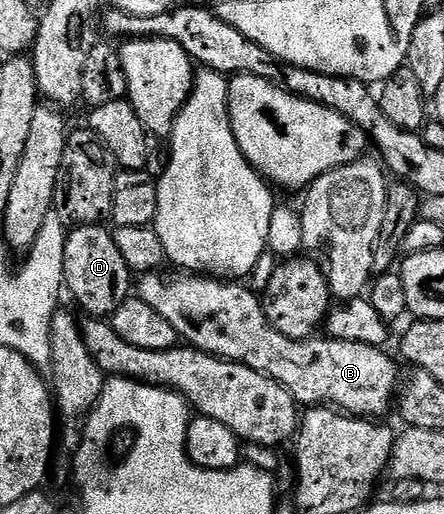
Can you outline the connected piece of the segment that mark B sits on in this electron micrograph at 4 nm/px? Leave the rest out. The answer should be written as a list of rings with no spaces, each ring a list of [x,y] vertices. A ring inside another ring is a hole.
[[[164,271],[145,272],[138,281],[138,295],[146,303],[150,303],[150,307],[154,307],[158,315],[163,315],[169,321],[170,327],[174,327],[177,338],[184,340],[185,337],[188,340],[185,342],[191,348],[221,357],[223,361],[245,365],[274,379],[279,385],[286,387],[286,391],[290,391],[290,395],[300,407],[335,406],[353,417],[369,419],[383,418],[383,413],[391,405],[393,408],[398,397],[398,386],[402,381],[402,373],[400,377],[395,363],[384,354],[383,348],[366,343],[331,339],[295,341],[282,335],[282,331],[278,331],[269,323],[263,300],[247,284],[229,283],[203,275],[176,276],[180,277],[172,277],[168,281]]]

